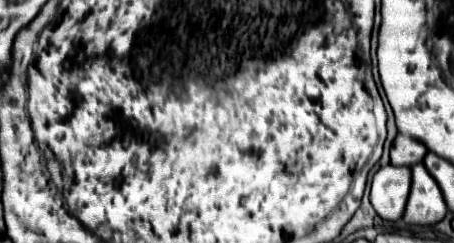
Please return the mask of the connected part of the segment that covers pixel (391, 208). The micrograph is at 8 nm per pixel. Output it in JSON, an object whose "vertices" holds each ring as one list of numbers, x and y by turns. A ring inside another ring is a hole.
{"vertices":[[387,165,381,167,373,177,371,205,379,217,387,221,397,221,407,205,411,187,411,169]]}

